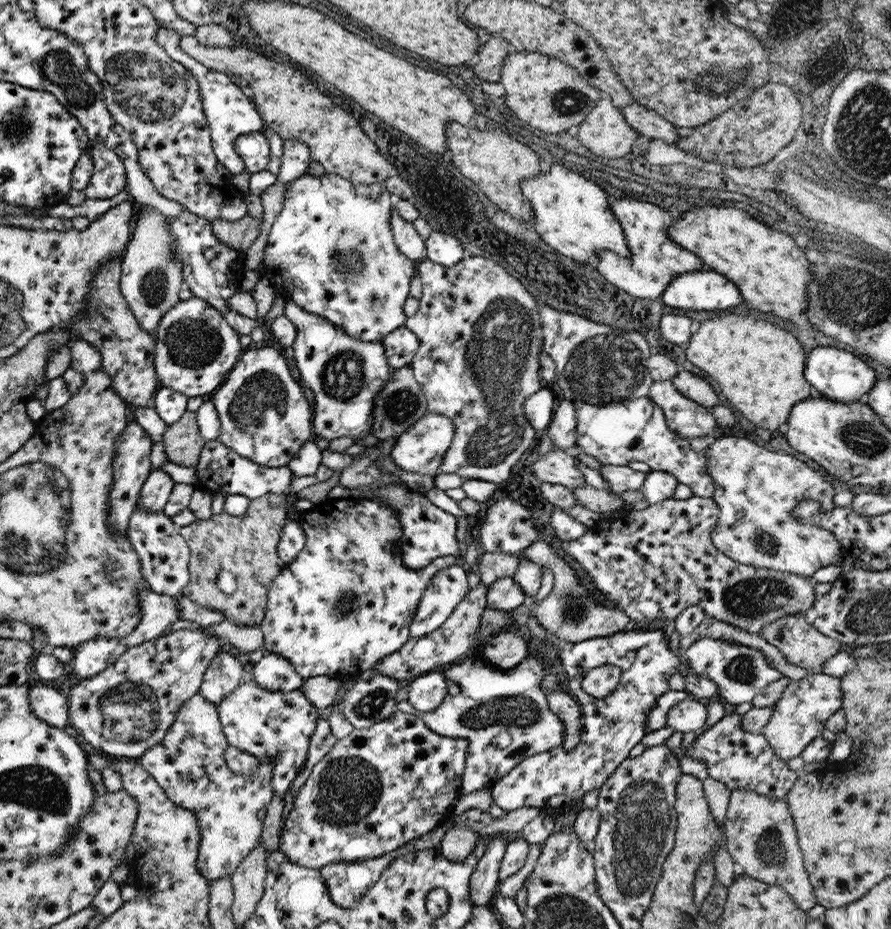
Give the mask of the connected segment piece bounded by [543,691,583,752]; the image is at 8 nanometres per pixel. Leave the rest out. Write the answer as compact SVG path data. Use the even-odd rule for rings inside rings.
M543 691L550 711L562 722L563 740L559 748L569 752L577 746L582 730L582 714L577 702L563 691Z

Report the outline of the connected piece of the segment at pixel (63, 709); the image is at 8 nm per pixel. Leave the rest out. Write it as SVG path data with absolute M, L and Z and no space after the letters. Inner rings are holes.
M38 684L28 689L28 705L31 712L45 724L63 729L68 722L68 702L59 691Z

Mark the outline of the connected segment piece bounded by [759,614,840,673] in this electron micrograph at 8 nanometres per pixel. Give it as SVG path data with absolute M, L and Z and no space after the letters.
M787 615L781 617L769 625L765 625L759 636L765 639L767 644L775 646L786 658L789 664L794 664L813 673L821 673L823 663L839 652L840 642L823 636L817 629L811 627L811 617L799 615Z

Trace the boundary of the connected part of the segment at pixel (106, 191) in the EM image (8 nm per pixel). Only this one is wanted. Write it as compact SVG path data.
M89 143L86 153L92 160L92 173L82 190L87 199L105 200L126 188L126 172L114 150L103 144Z

